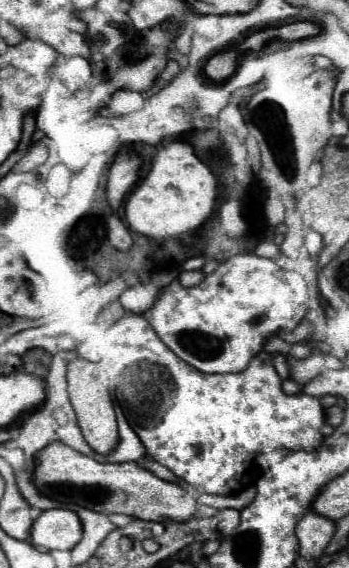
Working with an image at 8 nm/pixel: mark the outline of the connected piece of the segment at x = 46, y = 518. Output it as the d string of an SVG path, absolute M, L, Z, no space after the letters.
M50 509L32 523L30 543L44 551L72 549L82 537L82 525L74 511Z

